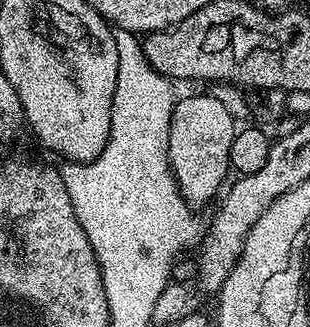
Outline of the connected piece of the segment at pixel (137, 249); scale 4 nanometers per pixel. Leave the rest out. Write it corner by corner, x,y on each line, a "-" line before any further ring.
112,28
112,37
118,46
118,82
114,86
114,102
112,103
112,113
110,114
110,138
106,150
97,160
91,160
85,164
65,163
60,168
62,182
66,182
66,194
70,194
70,202
74,206
74,214
78,214
78,222
82,222
82,230
86,230
86,236
90,238
90,244
96,255
96,261
102,274
102,282
106,292
156,292
162,294
164,287
169,283
172,275
172,265
174,258
179,257
192,243
195,245
202,236
202,224
196,221
193,209
182,198
179,188
176,187
176,176
168,167
168,139
170,138
170,118
172,117
172,108
176,105
178,99
177,93
172,93
174,88
173,81
167,76
158,74
154,66
144,53
144,45
141,37
134,32
127,32
125,28

